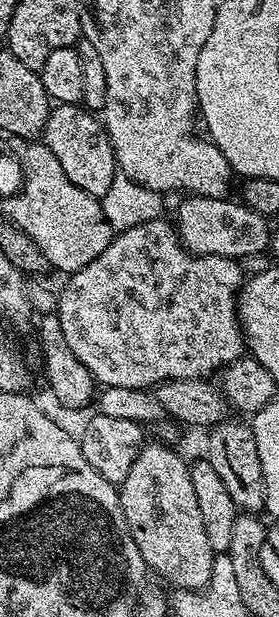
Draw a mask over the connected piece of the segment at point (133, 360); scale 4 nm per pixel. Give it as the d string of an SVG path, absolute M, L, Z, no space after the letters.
M166 217L157 220L149 220L145 224L137 224L137 228L118 231L112 237L109 248L97 256L85 268L74 271L71 278L63 286L63 291L59 294L59 307L57 313L61 322L61 329L65 332L65 343L69 344L69 349L74 356L77 356L80 363L92 374L96 383L106 386L120 386L121 388L131 388L147 390L159 385L165 380L189 380L190 378L210 379L210 374L218 375L224 366L233 360L244 357L245 343L243 340L243 328L239 324L239 307L237 299L240 289L245 281L245 273L238 261L234 258L226 258L217 255L197 255L182 245L176 227L172 225Z

